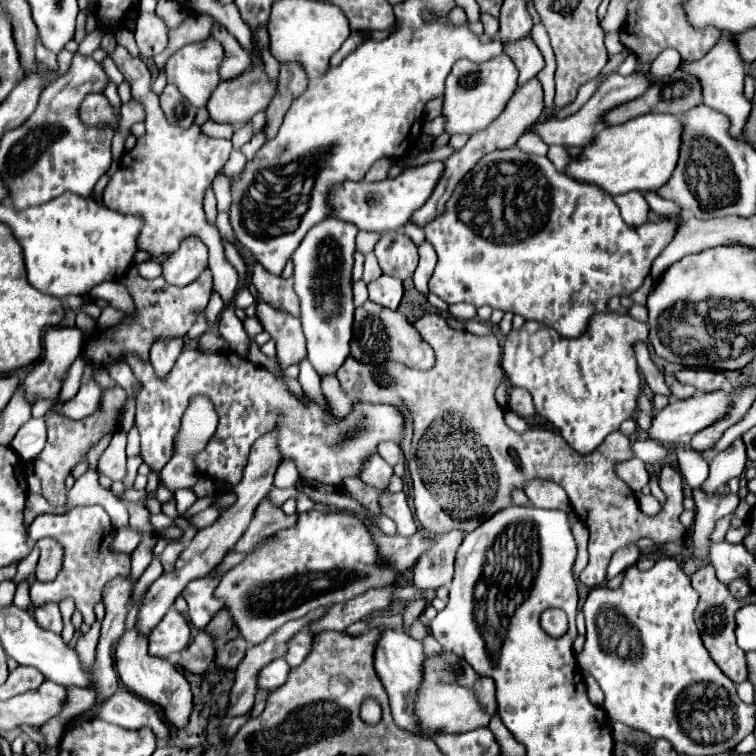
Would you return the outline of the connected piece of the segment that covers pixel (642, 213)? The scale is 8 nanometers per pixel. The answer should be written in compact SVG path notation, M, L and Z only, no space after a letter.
M628 192L628 194L620 194L620 196L614 196L618 208L620 208L620 214L624 218L624 222L628 226L642 226L644 222L648 222L648 202L644 198L644 194L640 192Z

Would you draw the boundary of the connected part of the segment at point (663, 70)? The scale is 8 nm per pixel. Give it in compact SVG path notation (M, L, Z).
M668 48L668 50L664 50L664 52L658 54L658 58L652 62L650 72L652 72L652 76L656 76L656 78L670 76L672 72L676 72L678 64L680 64L680 54L678 54L676 50Z

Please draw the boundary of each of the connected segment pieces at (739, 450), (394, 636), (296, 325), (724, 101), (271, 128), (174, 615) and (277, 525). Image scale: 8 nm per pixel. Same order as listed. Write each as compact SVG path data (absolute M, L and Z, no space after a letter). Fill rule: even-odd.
M742 438L734 440L726 450L718 452L712 462L710 462L710 476L708 480L702 484L702 488L708 492L708 494L714 494L718 492L722 486L726 486L726 482L730 478L736 478L744 472L746 468L746 448L744 448L744 442Z
M384 628L376 646L374 646L374 670L382 682L382 686L388 692L390 698L390 708L392 708L392 716L396 720L396 724L404 730L412 730L416 734L420 734L418 724L414 720L414 694L420 686L422 680L422 664L426 660L426 654L422 650L422 642L414 640L408 632L404 630L392 630L392 628Z
M256 304L258 318L264 324L264 330L276 342L276 360L281 369L286 369L302 360L304 354L304 334L300 328L300 320L288 316L280 310L270 308L270 304Z
M730 34L722 36L722 40L704 58L700 58L696 62L682 62L680 68L686 74L696 76L696 80L702 86L702 102L706 106L722 112L724 116L728 116L730 124L732 124L732 128L730 128L732 136L740 138L744 122L750 114L750 100L746 100L746 96L744 96L744 62L740 60L736 46L732 44L732 36Z
M282 64L280 66L280 78L278 78L276 94L270 102L270 106L266 108L266 122L268 122L266 138L268 140L272 134L276 134L276 130L280 128L280 120L284 118L292 100L304 92L306 84L308 84L308 80L306 80L300 64Z
M168 610L164 620L148 636L148 652L150 656L170 658L178 654L182 648L186 648L188 640L190 628L186 618L176 610Z
M262 500L258 504L258 508L254 510L254 518L250 522L250 526L246 528L246 532L242 534L242 538L230 548L230 554L248 554L258 542L270 538L274 532L278 530L286 530L292 528L296 524L298 518L290 518L286 516L278 506L274 506L268 500Z

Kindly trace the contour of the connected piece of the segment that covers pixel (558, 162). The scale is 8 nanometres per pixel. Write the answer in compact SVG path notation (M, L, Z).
M550 146L546 156L554 162L554 166L556 166L560 172L564 172L564 166L566 166L568 160L570 160L570 156L568 156L568 152L566 152L564 146Z

